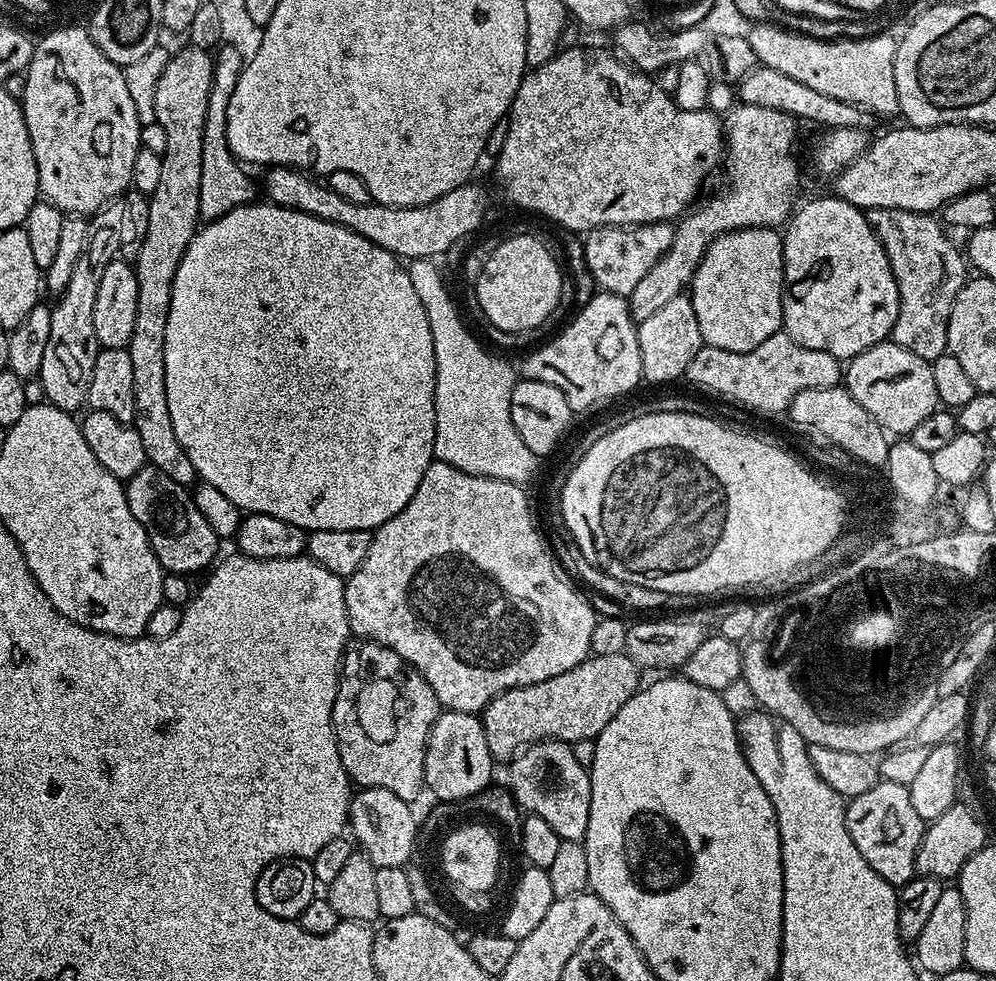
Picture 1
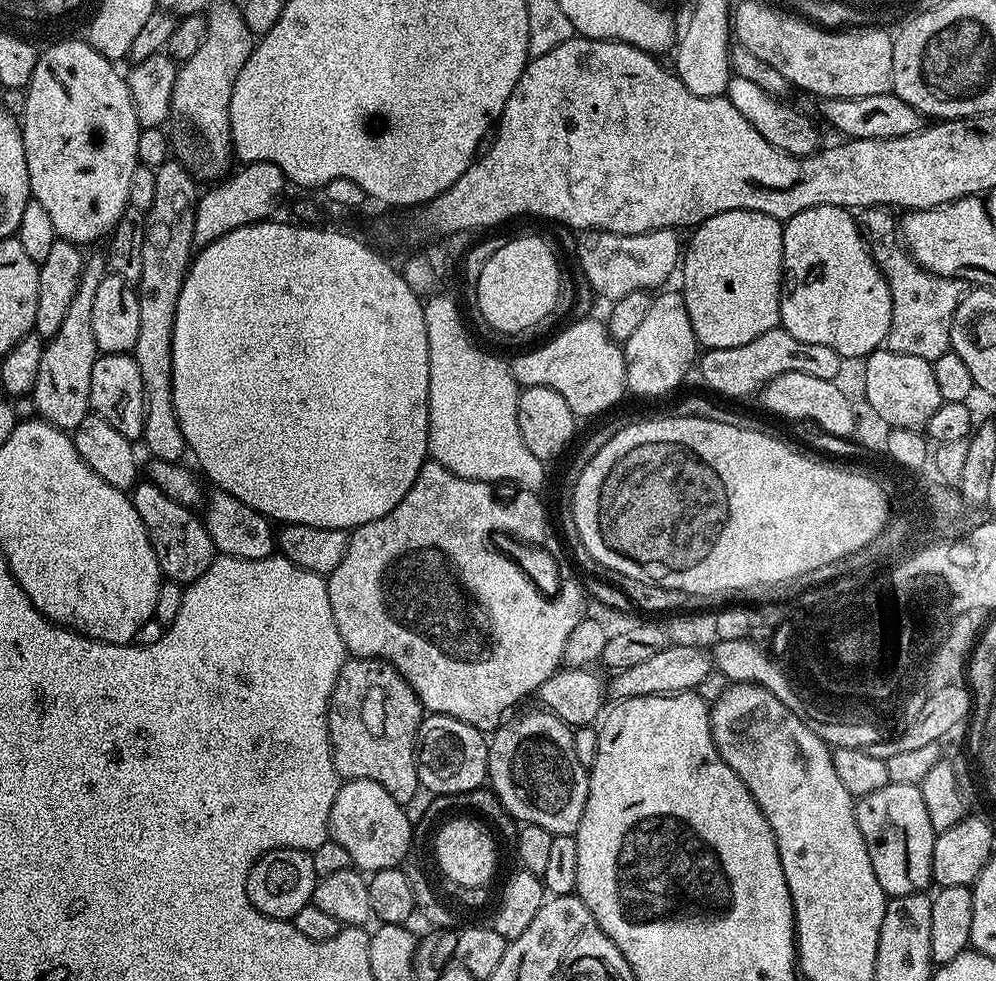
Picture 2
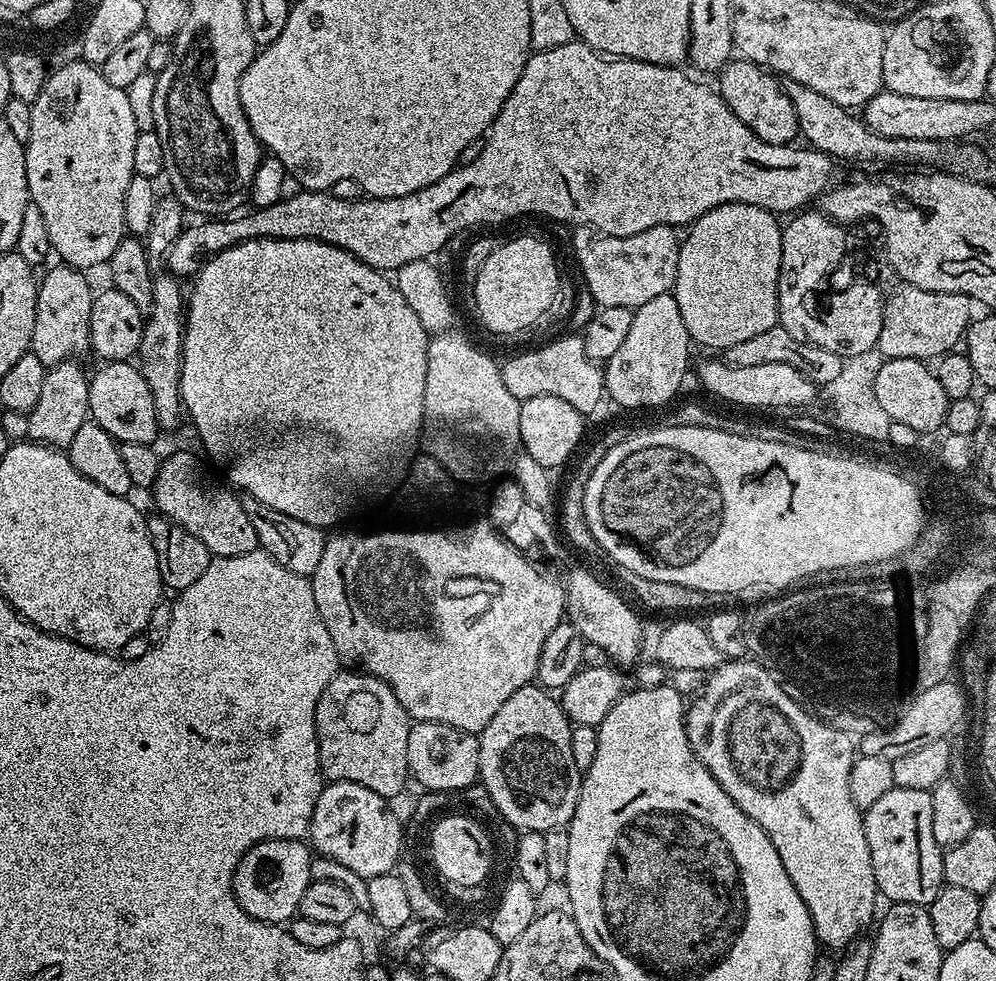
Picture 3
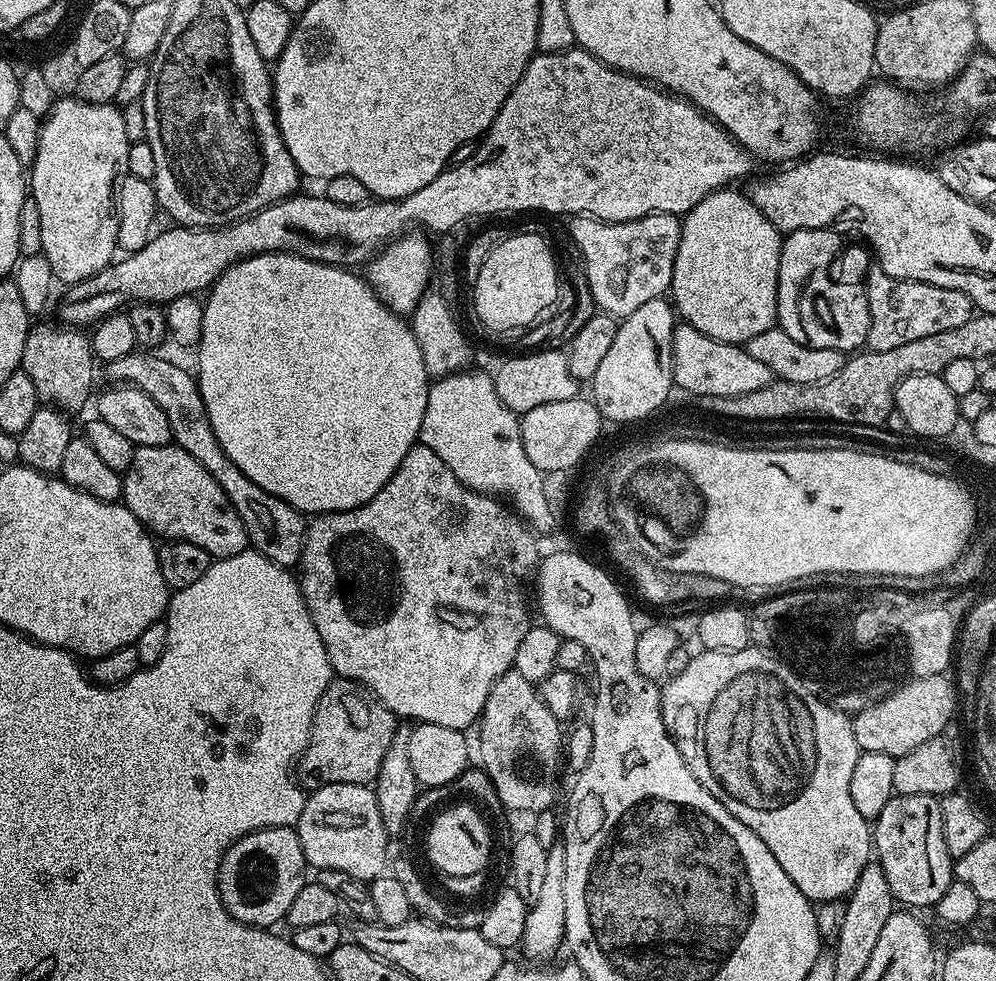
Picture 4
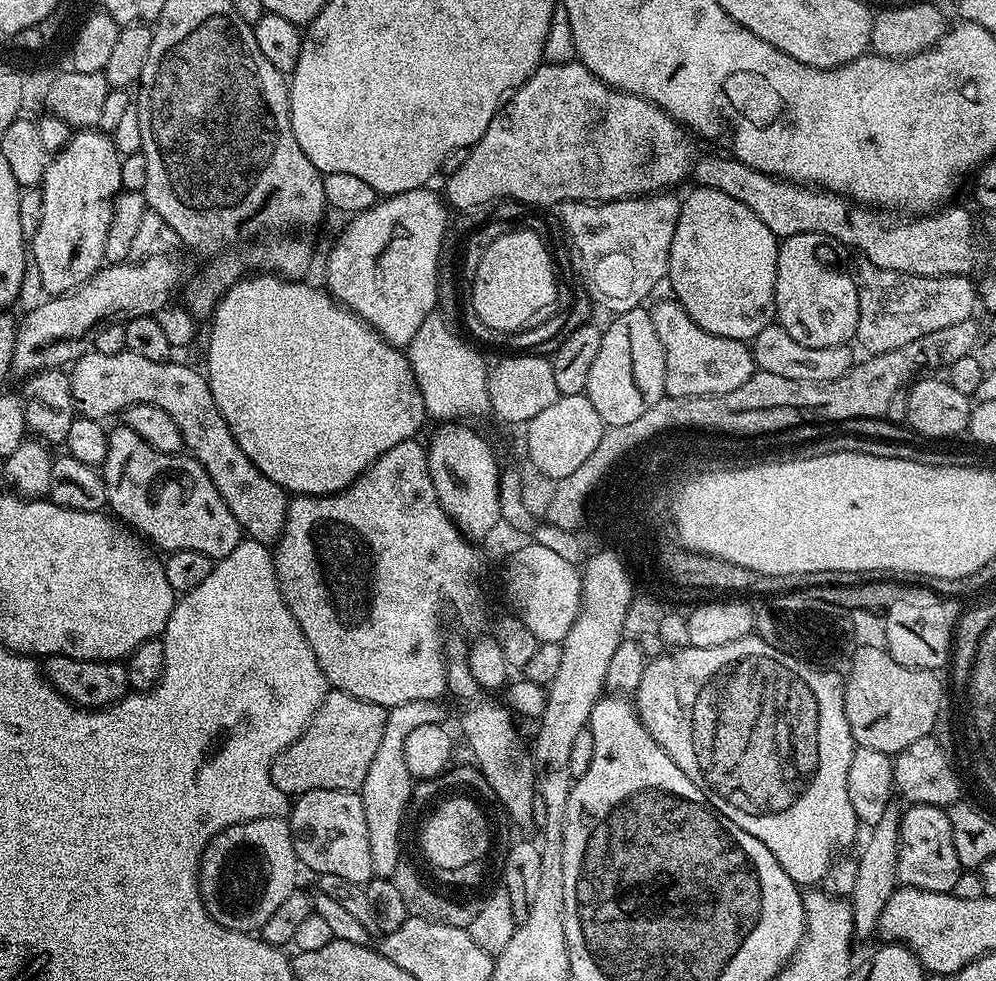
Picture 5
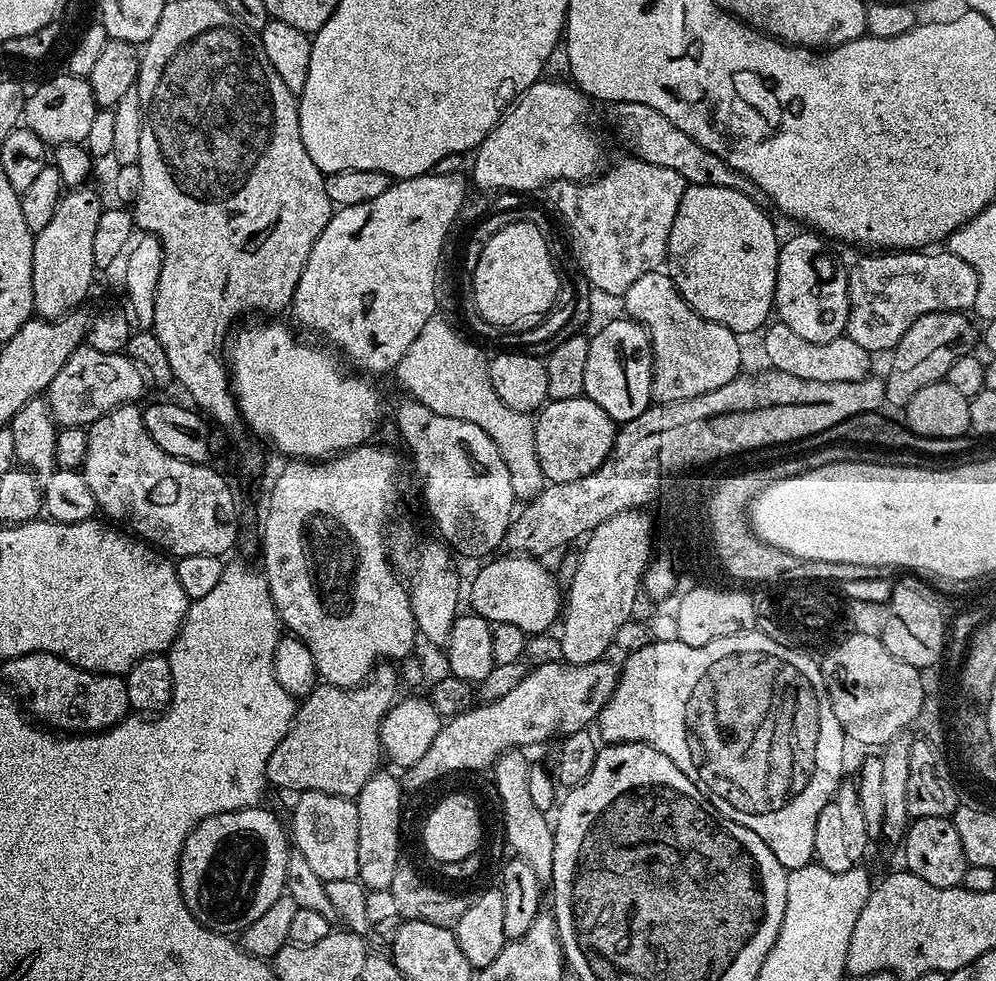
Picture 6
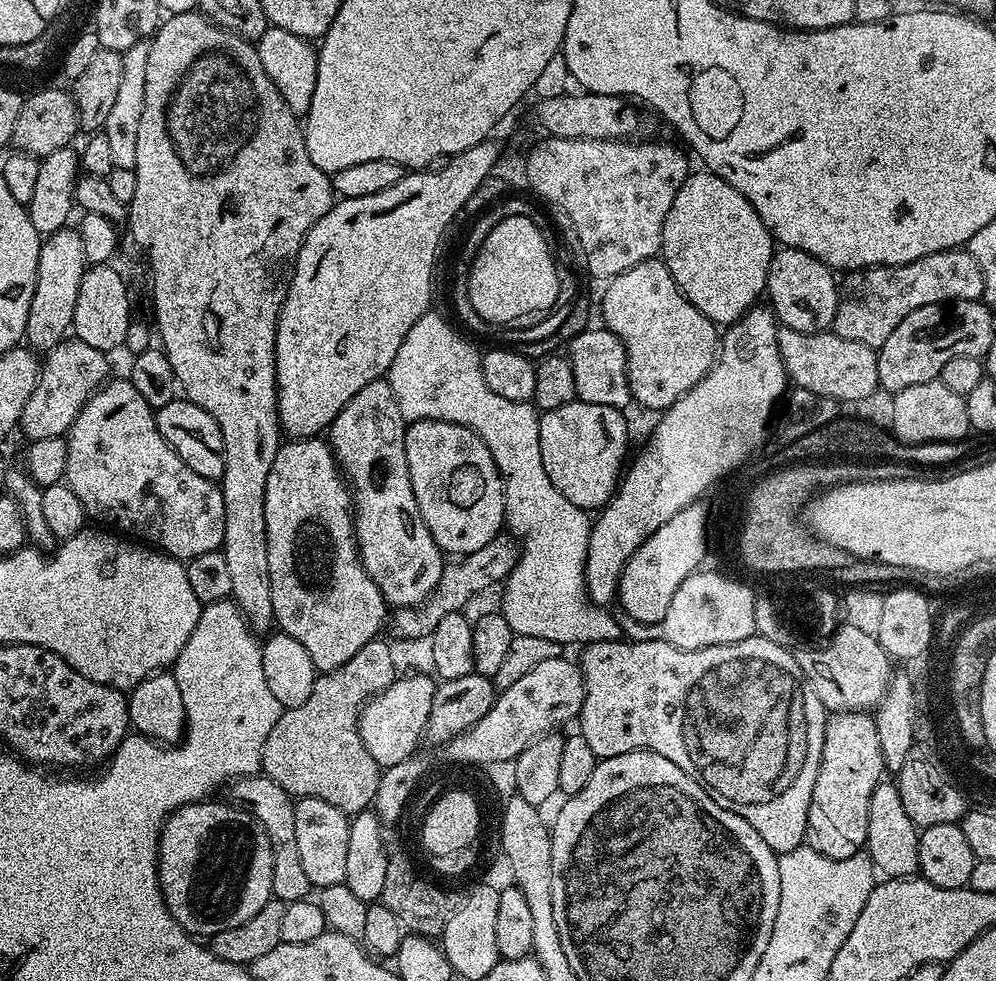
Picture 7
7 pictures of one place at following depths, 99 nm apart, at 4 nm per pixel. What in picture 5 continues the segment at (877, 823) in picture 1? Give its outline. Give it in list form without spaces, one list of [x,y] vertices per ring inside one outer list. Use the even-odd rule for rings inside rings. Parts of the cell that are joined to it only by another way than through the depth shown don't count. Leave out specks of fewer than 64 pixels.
[[[925,804],[905,807],[898,830],[897,881],[906,888],[951,892],[961,871],[958,854],[954,854],[954,838],[950,834],[950,818],[947,811]]]

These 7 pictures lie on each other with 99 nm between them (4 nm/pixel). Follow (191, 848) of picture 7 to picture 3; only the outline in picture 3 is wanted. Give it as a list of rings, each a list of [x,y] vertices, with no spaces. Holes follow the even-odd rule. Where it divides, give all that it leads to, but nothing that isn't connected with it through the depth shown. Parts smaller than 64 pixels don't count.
[[[263,840],[238,862],[232,879],[232,893],[254,919],[267,924],[287,925],[299,913],[302,894],[312,880],[310,862],[314,859],[304,840]]]

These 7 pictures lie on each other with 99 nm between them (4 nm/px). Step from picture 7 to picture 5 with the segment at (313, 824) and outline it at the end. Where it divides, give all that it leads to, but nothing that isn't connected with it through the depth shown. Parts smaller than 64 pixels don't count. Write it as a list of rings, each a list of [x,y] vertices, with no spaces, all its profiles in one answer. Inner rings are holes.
[[[310,790],[295,797],[287,817],[297,861],[315,874],[338,874],[346,882],[365,885],[373,879],[370,838],[366,834],[366,810],[359,791]]]

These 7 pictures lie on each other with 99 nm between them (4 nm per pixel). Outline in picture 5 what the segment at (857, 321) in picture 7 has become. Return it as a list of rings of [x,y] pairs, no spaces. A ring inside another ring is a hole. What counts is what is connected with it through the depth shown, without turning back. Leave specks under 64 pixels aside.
[[[867,262],[854,272],[856,293],[858,294],[858,326],[854,337],[855,343],[865,348],[865,353],[873,356],[883,352],[898,350],[934,330],[946,330],[946,326],[958,326],[958,322],[973,319],[972,311],[978,308],[978,288],[971,284],[967,275],[959,276],[915,276],[902,274],[894,270],[882,270]]]

